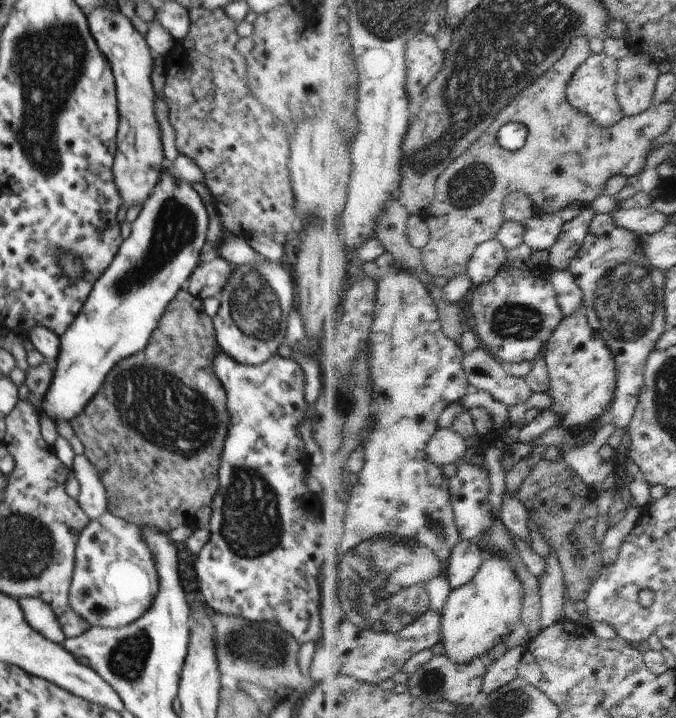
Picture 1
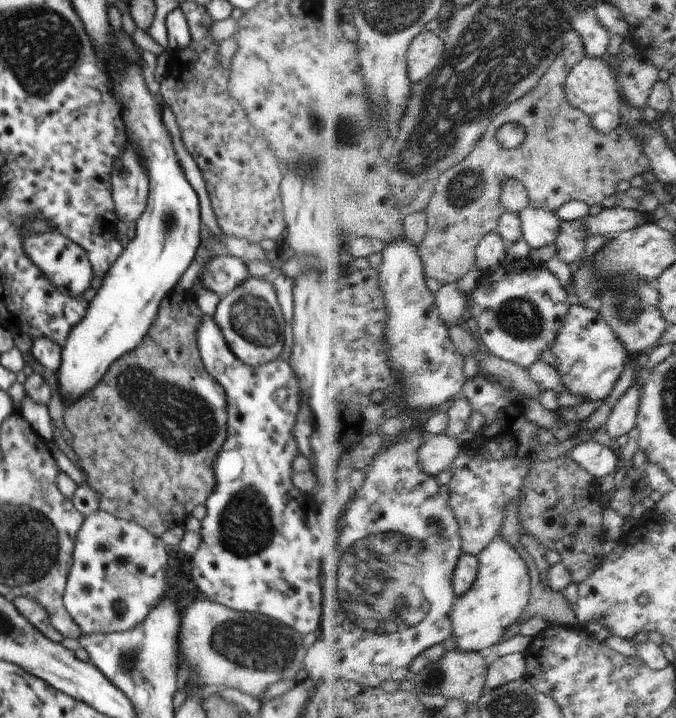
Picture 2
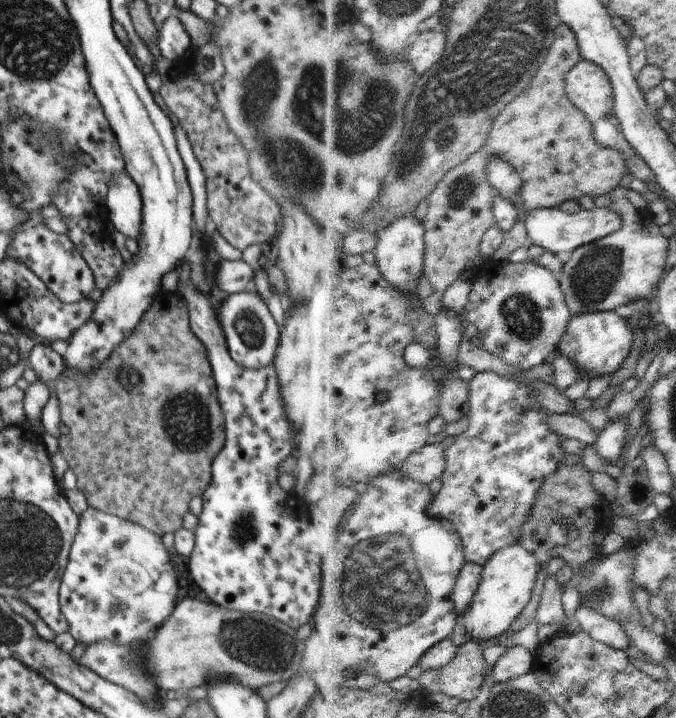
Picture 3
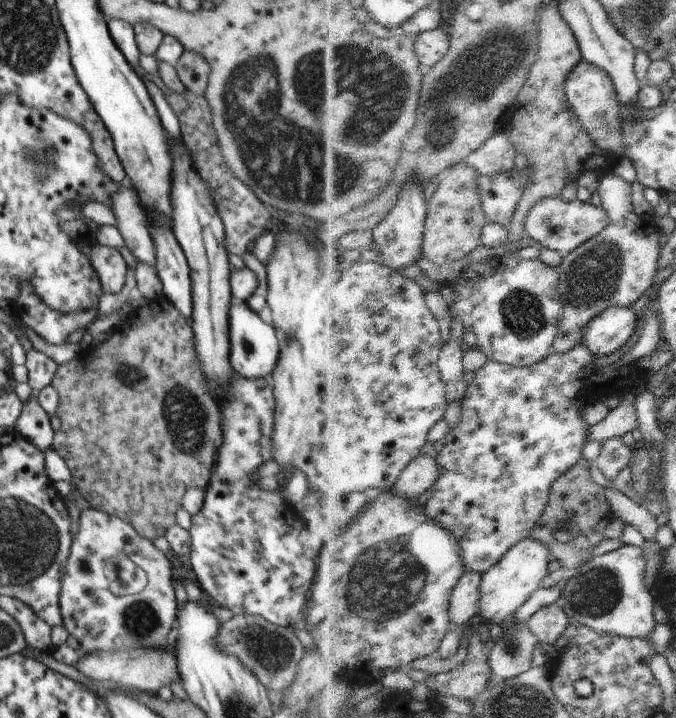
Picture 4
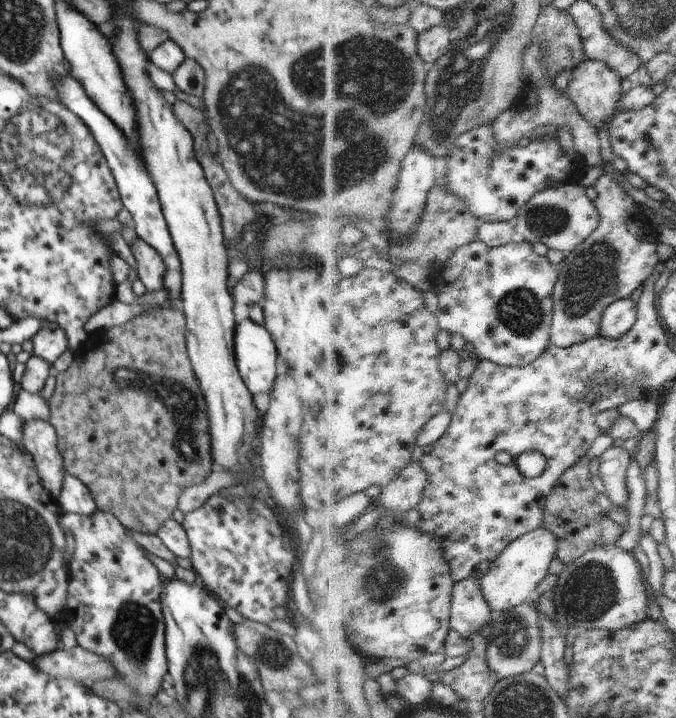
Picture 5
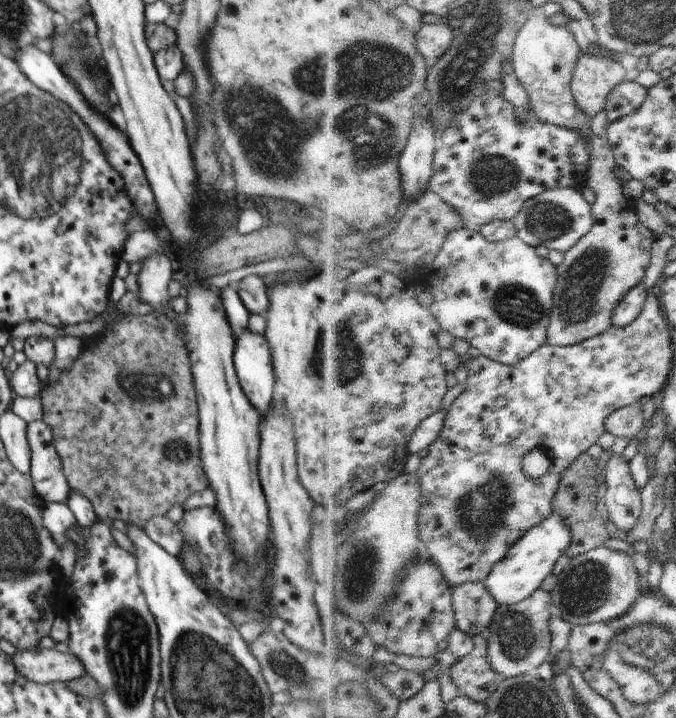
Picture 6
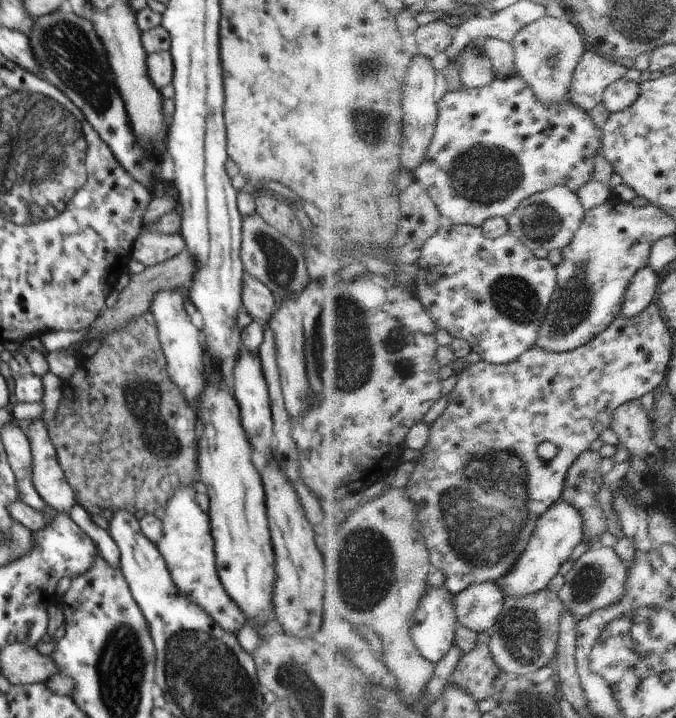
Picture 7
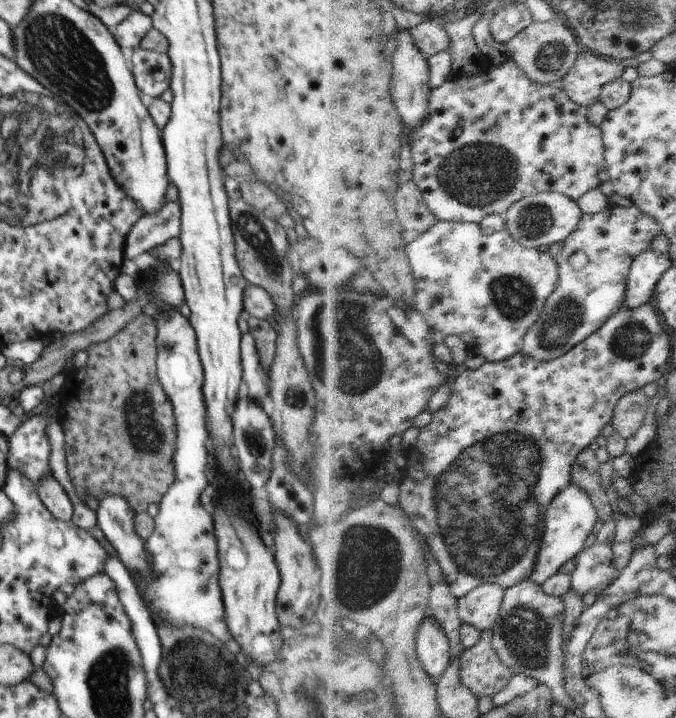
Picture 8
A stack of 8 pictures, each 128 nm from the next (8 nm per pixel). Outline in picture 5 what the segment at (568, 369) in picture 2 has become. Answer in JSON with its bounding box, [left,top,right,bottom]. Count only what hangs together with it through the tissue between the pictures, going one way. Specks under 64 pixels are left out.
[600,298,639,339]

